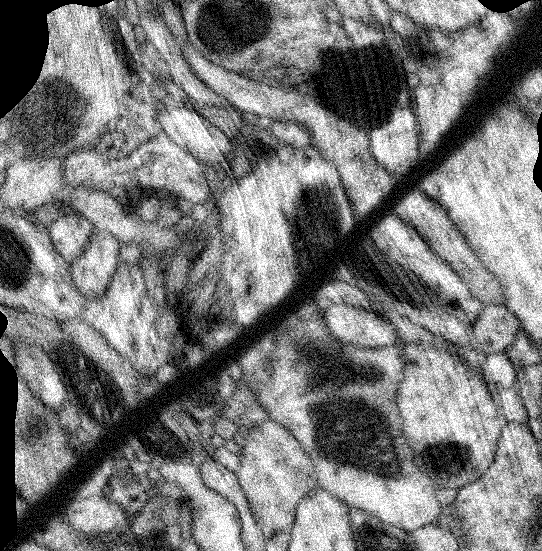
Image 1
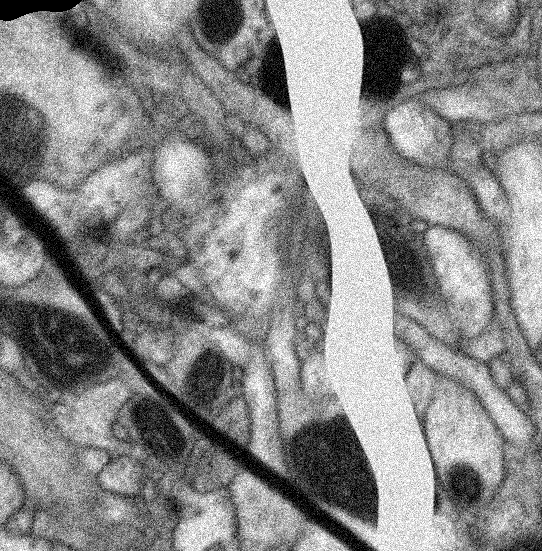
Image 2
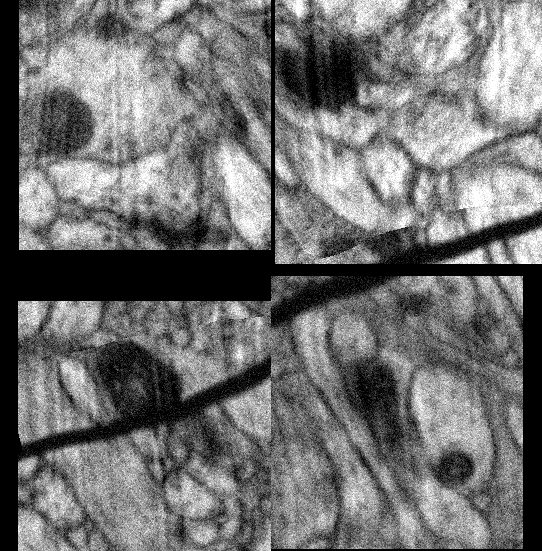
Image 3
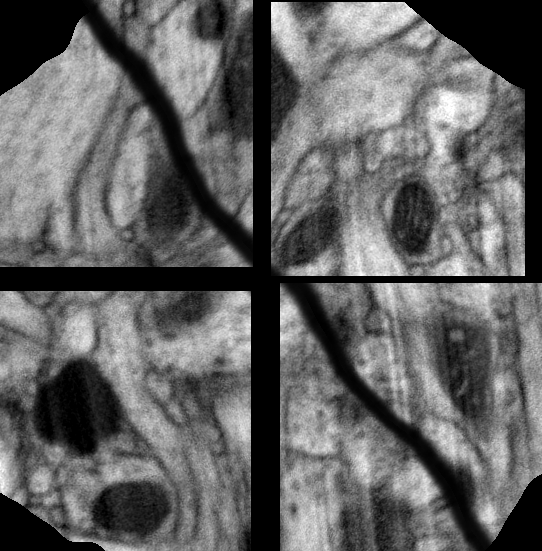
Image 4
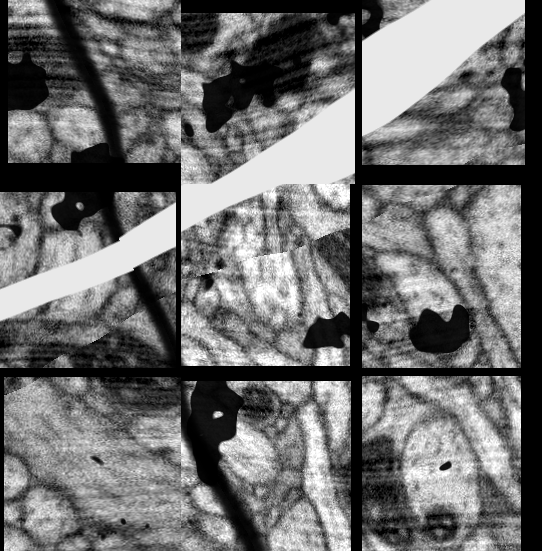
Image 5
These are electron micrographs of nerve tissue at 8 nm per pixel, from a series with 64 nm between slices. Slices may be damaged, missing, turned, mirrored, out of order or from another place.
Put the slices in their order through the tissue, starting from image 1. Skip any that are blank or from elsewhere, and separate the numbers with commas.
1, 4, 2, 5, 3

